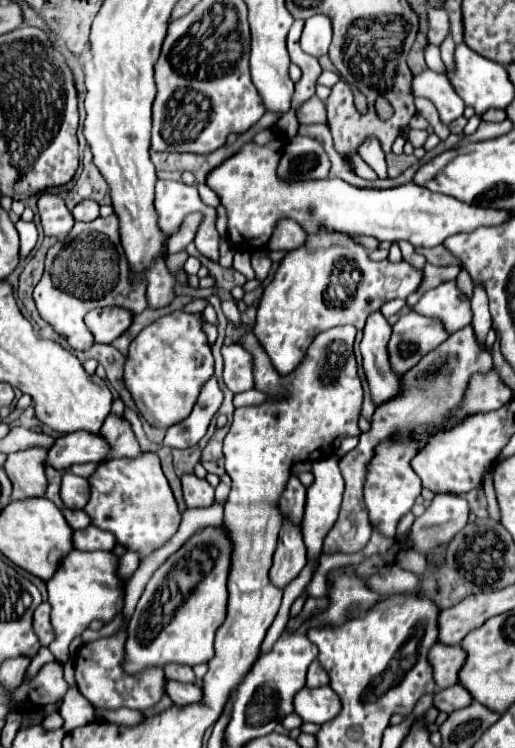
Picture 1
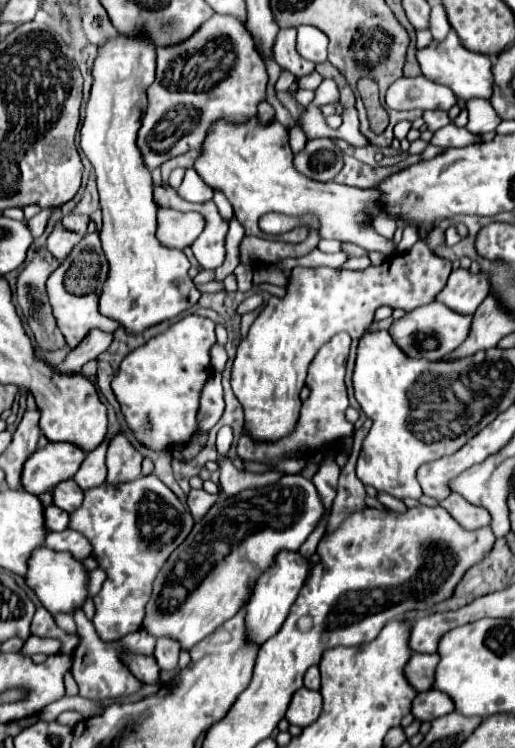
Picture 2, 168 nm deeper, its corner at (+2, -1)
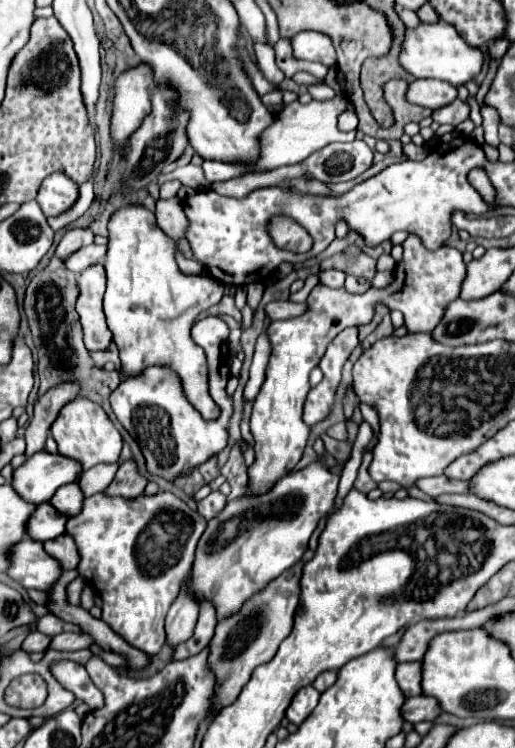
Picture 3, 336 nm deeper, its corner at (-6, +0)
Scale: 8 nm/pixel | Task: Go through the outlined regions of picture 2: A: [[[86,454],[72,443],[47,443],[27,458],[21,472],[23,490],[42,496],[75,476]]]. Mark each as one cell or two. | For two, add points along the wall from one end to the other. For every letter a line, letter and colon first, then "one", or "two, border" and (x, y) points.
A: one

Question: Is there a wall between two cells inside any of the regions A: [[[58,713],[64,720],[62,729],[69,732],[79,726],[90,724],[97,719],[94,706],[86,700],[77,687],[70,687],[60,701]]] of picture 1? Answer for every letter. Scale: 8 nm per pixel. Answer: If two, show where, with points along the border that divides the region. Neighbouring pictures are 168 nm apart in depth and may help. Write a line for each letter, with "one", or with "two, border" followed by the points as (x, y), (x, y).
A: one

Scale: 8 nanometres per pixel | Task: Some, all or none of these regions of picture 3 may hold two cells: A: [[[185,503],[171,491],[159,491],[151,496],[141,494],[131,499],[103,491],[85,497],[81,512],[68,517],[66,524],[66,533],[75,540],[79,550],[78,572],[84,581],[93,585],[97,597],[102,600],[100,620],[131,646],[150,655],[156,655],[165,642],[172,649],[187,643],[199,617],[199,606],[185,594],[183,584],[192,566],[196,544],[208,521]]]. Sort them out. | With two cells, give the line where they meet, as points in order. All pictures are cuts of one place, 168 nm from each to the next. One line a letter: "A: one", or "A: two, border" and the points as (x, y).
A: two, border (182, 583), (179, 593), (170, 604), (165, 615), (163, 625), (165, 641)

